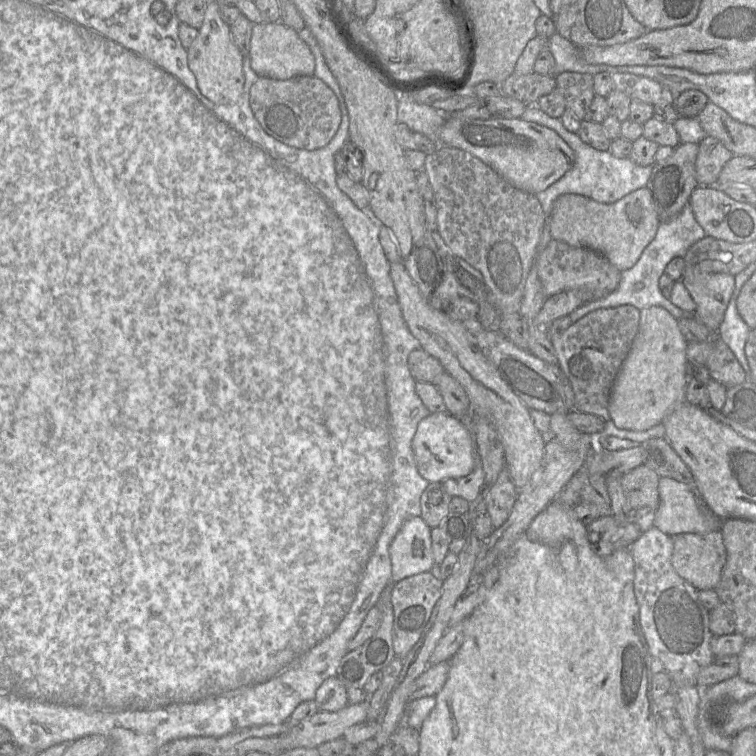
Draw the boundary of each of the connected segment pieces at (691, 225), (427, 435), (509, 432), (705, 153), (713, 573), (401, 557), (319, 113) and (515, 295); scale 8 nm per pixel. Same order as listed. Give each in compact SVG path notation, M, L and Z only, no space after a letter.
M687 203L677 216L668 221L660 222L654 239L643 250L636 264L629 269L621 271L618 287L603 298L583 303L577 307L569 314L571 323L576 322L593 310L617 307L624 304L633 305L639 310L651 306L661 306L677 320L686 316L692 316L665 297L659 288L659 278L665 272L665 267L672 258L683 258L689 247L705 236L706 233L697 222L690 203Z
M448 411L430 413L418 425L412 448L420 475L429 482L444 482L470 474L477 465L474 436L460 418Z
M401 262L390 264L390 275L410 332L419 340L421 349L438 359L445 372L462 385L470 400L471 413L486 417L493 423L504 448L506 469L515 487L523 488L541 465L548 436L544 436L536 428L530 409L483 354L476 338L464 324L450 318L446 312L433 308Z
M707 135L700 143L695 162L696 180L701 186L716 185L724 165L733 154L718 139Z
M721 532L682 533L672 538L671 564L676 573L698 591L715 589L726 562Z
M421 517L407 520L389 547L392 584L415 574L430 572L435 563L431 527Z
M297 76L287 80L258 77L249 95L251 110L263 130L294 148L316 150L326 146L341 123L341 110L335 94L315 76Z
M442 146L426 155L423 168L434 192L437 231L451 253L463 258L482 274L493 303L502 313L520 313L526 279L544 226L544 212L538 198L516 188L480 159L458 148Z

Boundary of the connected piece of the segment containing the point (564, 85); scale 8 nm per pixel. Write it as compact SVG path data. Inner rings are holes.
M562 72L555 75L556 88L565 98L566 108L580 121L585 120L586 112L594 93L593 76L586 73Z

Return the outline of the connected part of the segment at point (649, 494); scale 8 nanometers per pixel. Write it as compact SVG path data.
M645 464L631 469L621 476L622 489L633 510L650 507L656 511L659 505L659 478Z

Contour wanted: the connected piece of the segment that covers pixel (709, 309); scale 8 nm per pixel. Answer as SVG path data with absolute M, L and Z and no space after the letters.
M685 266L681 282L696 303L695 317L717 334L734 291L734 276L700 272Z

